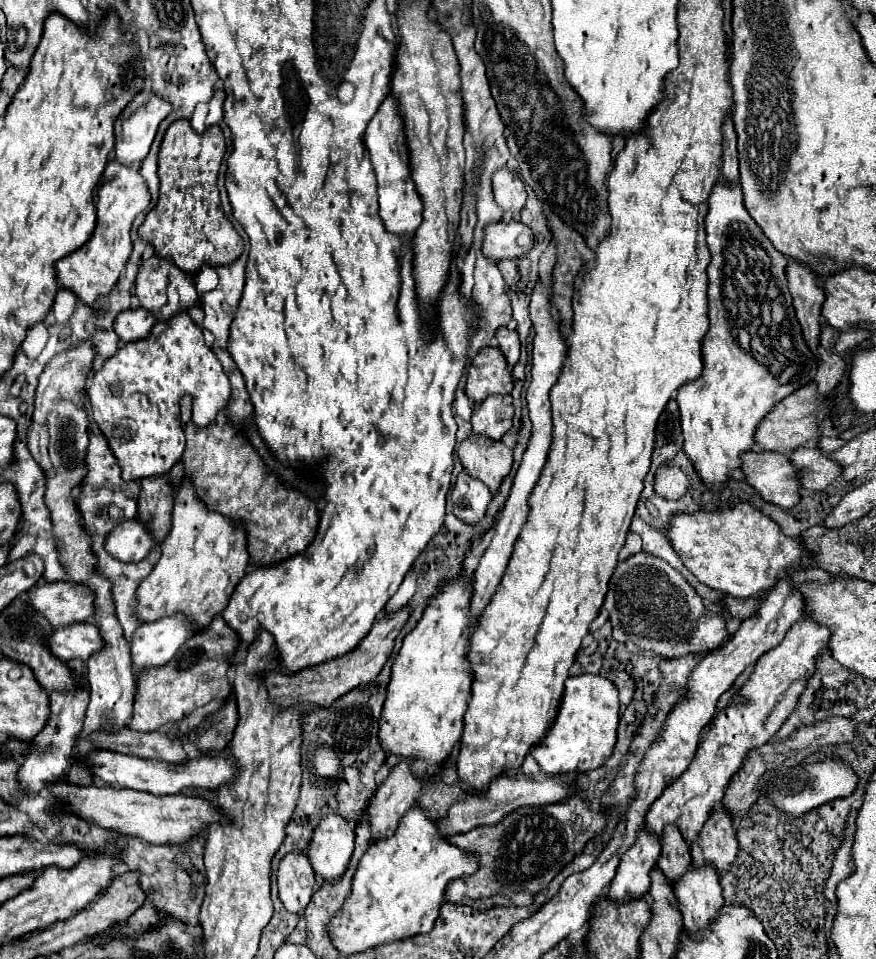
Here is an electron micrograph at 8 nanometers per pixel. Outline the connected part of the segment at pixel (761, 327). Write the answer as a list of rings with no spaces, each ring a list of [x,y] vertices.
[[[719,182],[709,196],[709,212],[705,218],[707,244],[711,262],[707,266],[707,298],[709,298],[709,332],[703,340],[703,374],[695,382],[687,382],[677,390],[677,404],[681,412],[683,450],[693,462],[693,468],[713,492],[727,488],[731,472],[741,468],[741,454],[755,448],[755,432],[763,418],[789,394],[815,380],[817,358],[809,350],[801,324],[795,316],[791,294],[787,290],[785,266],[787,256],[781,254],[763,236],[763,230],[747,214],[743,206],[741,186]]]

